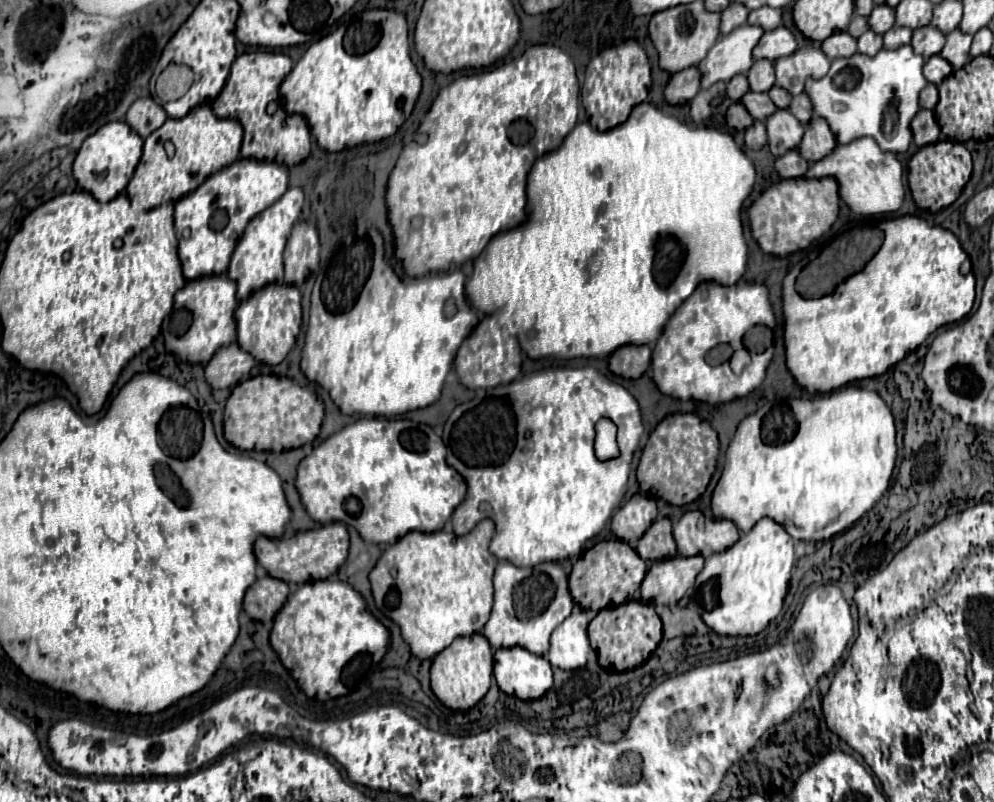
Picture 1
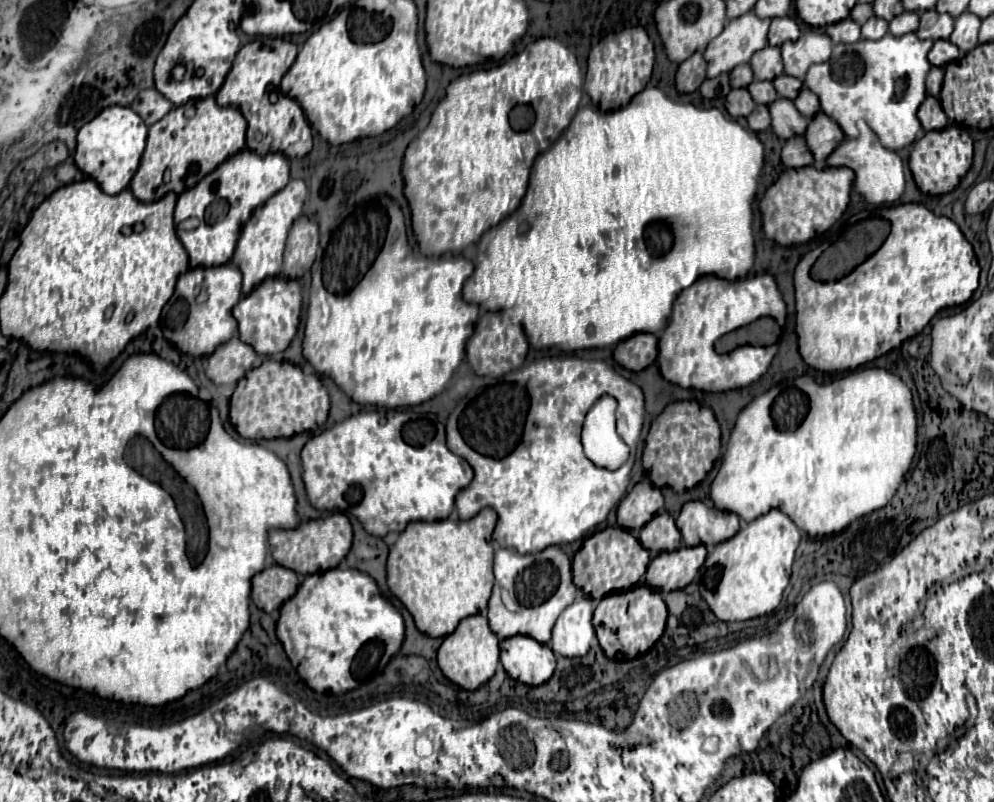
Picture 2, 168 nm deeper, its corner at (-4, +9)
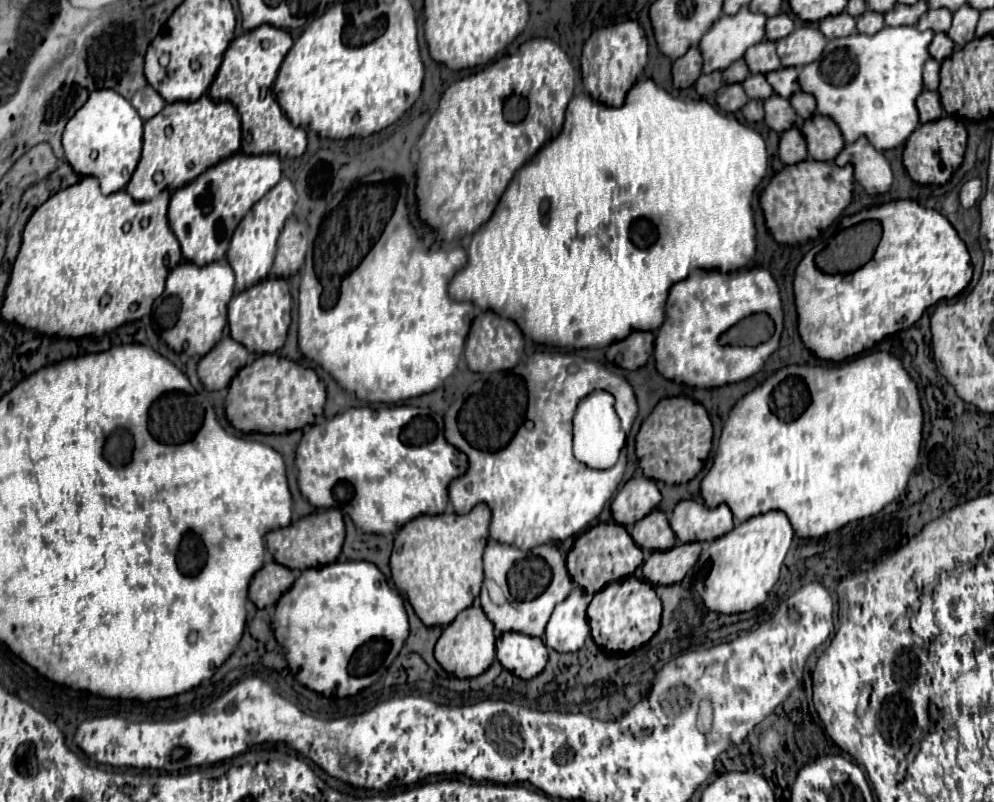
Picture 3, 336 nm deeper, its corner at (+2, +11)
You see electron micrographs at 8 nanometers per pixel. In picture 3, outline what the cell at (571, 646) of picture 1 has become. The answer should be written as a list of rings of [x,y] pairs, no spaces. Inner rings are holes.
[[[576,587],[560,605],[556,605],[546,625],[544,643],[560,653],[580,649],[590,633],[586,607],[588,595],[580,587]]]

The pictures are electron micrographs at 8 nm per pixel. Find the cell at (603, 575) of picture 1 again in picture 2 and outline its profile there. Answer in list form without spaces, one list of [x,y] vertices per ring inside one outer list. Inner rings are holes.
[[[606,527],[592,537],[588,537],[582,549],[572,559],[574,583],[592,599],[602,599],[614,591],[626,591],[640,583],[642,575],[646,573],[650,555],[648,551],[624,529],[620,527]]]

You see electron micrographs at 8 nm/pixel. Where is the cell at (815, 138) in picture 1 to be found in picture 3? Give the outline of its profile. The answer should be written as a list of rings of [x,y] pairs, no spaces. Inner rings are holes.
[[[820,113],[804,121],[802,133],[808,141],[808,153],[816,161],[834,161],[834,157],[844,149],[844,139],[838,125]]]

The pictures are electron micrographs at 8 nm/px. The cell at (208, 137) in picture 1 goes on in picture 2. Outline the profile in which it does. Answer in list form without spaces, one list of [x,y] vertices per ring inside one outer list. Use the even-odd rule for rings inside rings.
[[[214,97],[196,99],[188,105],[174,107],[148,131],[148,141],[140,167],[130,183],[134,197],[140,201],[156,201],[156,189],[164,193],[174,191],[176,195],[180,195],[182,191],[194,187],[198,179],[214,171],[218,163],[242,151],[244,135],[244,115],[234,107],[220,107]]]

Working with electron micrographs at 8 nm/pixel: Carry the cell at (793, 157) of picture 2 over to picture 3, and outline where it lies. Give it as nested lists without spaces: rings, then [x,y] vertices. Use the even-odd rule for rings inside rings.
[[[796,127],[784,131],[780,137],[780,161],[786,165],[794,165],[804,159],[808,159],[804,135]]]

